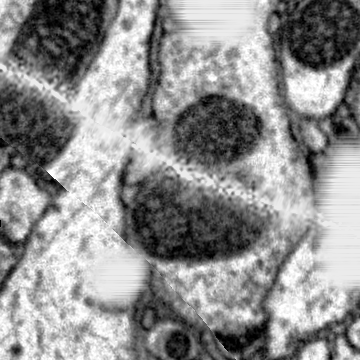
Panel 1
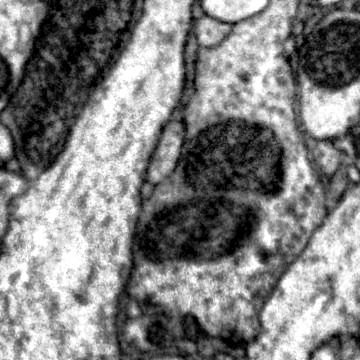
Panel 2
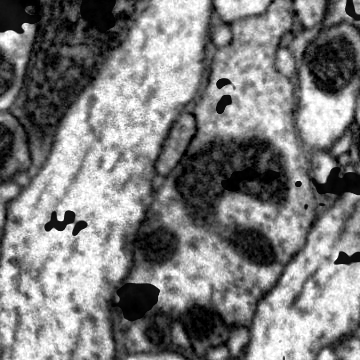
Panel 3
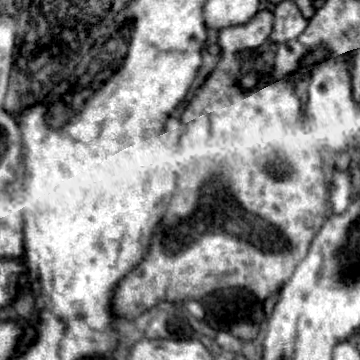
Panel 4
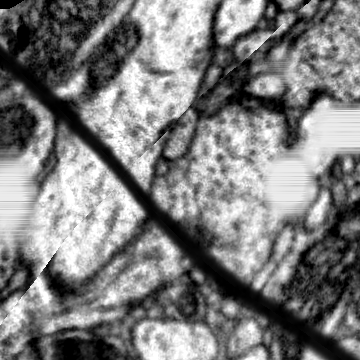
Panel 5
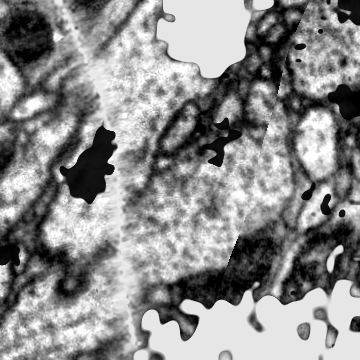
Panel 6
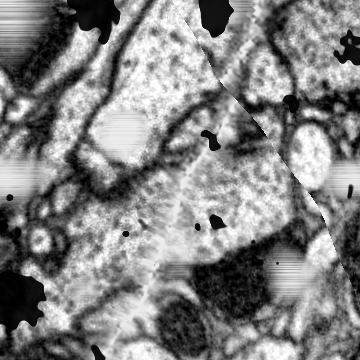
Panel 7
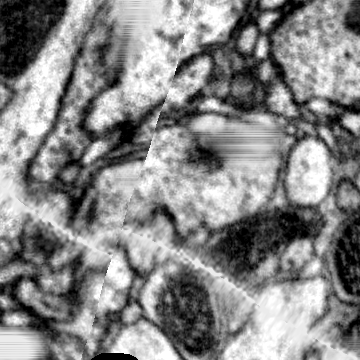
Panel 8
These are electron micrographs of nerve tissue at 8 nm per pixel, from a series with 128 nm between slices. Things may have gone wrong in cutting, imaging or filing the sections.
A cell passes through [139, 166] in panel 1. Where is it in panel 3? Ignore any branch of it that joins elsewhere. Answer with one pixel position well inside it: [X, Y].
[182, 132]

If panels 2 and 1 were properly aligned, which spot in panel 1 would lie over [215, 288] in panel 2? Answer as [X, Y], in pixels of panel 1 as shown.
[209, 281]

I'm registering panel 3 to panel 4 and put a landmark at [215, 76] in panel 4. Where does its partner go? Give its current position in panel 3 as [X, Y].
[234, 68]

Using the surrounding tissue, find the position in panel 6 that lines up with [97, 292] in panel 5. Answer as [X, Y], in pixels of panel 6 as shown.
[74, 336]

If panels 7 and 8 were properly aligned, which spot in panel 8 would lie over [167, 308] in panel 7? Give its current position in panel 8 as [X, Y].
[167, 294]

